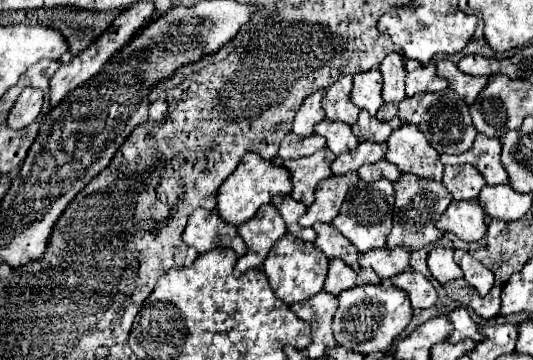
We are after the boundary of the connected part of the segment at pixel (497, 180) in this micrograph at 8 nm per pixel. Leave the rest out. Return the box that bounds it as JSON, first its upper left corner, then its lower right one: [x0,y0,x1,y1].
[440,134,508,184]

